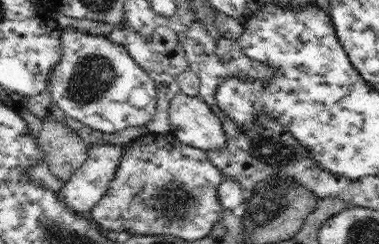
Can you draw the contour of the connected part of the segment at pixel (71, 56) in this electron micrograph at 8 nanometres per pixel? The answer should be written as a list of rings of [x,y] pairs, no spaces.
[[[61,28],[60,31],[59,39],[61,39],[63,54],[61,54],[59,64],[49,74],[50,82],[47,90],[66,116],[75,118],[92,129],[107,132],[107,134],[119,132],[129,126],[147,124],[155,114],[158,92],[150,74],[131,58],[128,50],[113,42],[108,36],[101,34],[89,34],[76,28]]]

